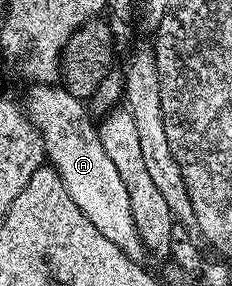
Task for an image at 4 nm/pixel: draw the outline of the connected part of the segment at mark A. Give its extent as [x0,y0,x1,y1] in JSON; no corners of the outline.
[23,84,149,264]

